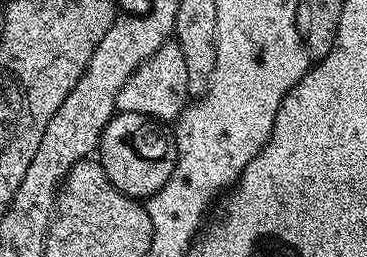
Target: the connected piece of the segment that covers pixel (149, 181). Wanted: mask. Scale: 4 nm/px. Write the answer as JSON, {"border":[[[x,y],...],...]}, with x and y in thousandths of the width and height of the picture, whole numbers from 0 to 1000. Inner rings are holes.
{"border":[[[319,436],[275,518],[270,626],[281,669],[292,669],[292,700],[302,700],[302,716],[313,716],[313,732],[324,732],[324,747],[335,747],[349,770],[392,778],[433,747],[444,716],[455,716],[482,634],[482,556],[466,533],[463,510],[458,521],[450,506],[458,502],[444,498],[441,479],[395,459],[379,436]]]}

